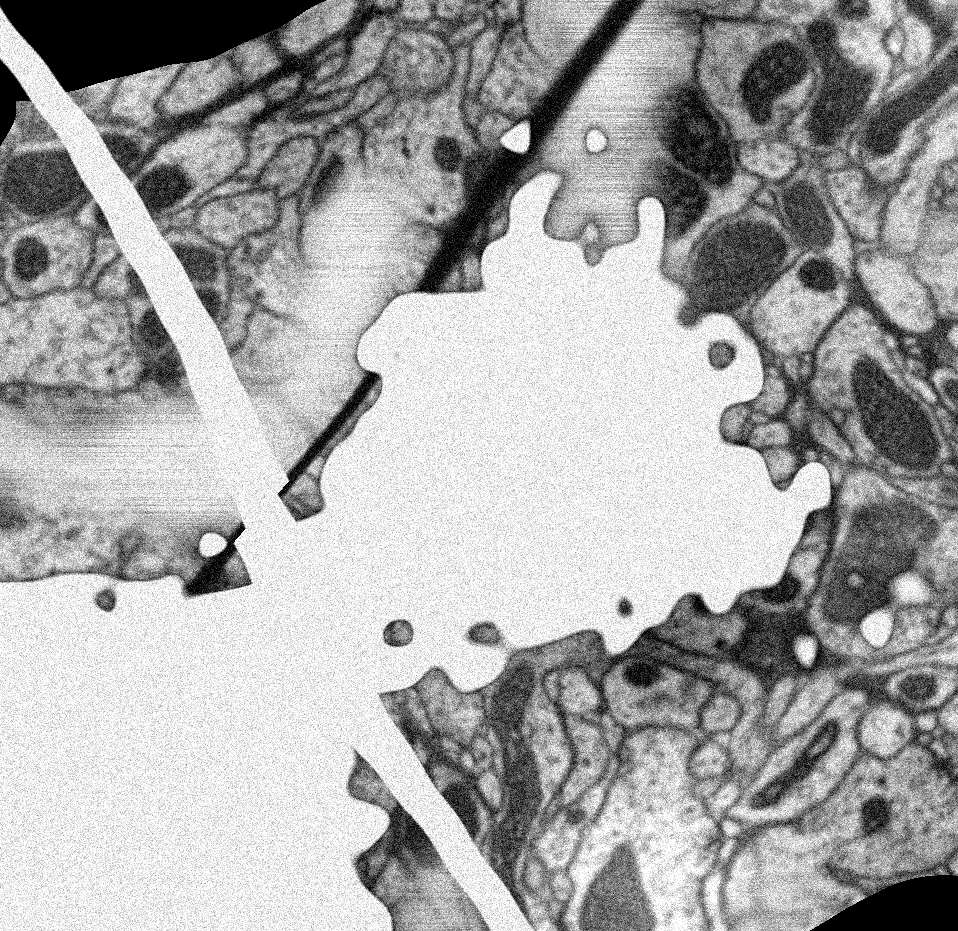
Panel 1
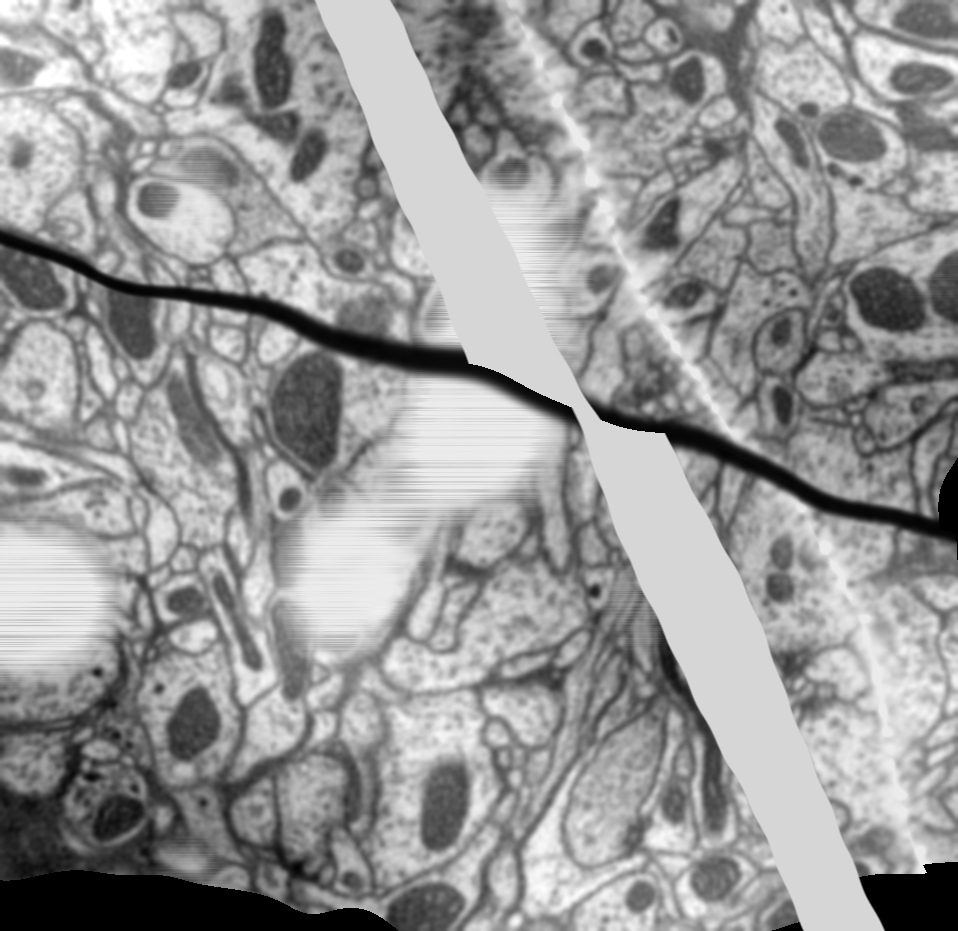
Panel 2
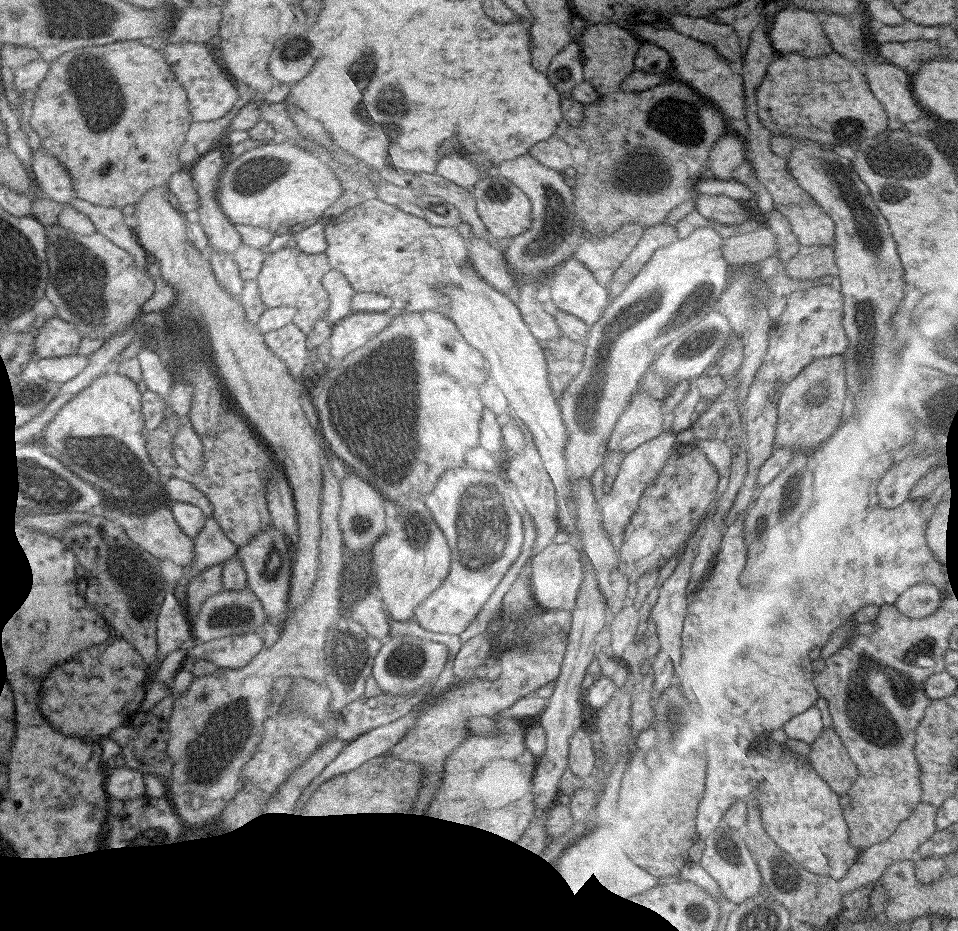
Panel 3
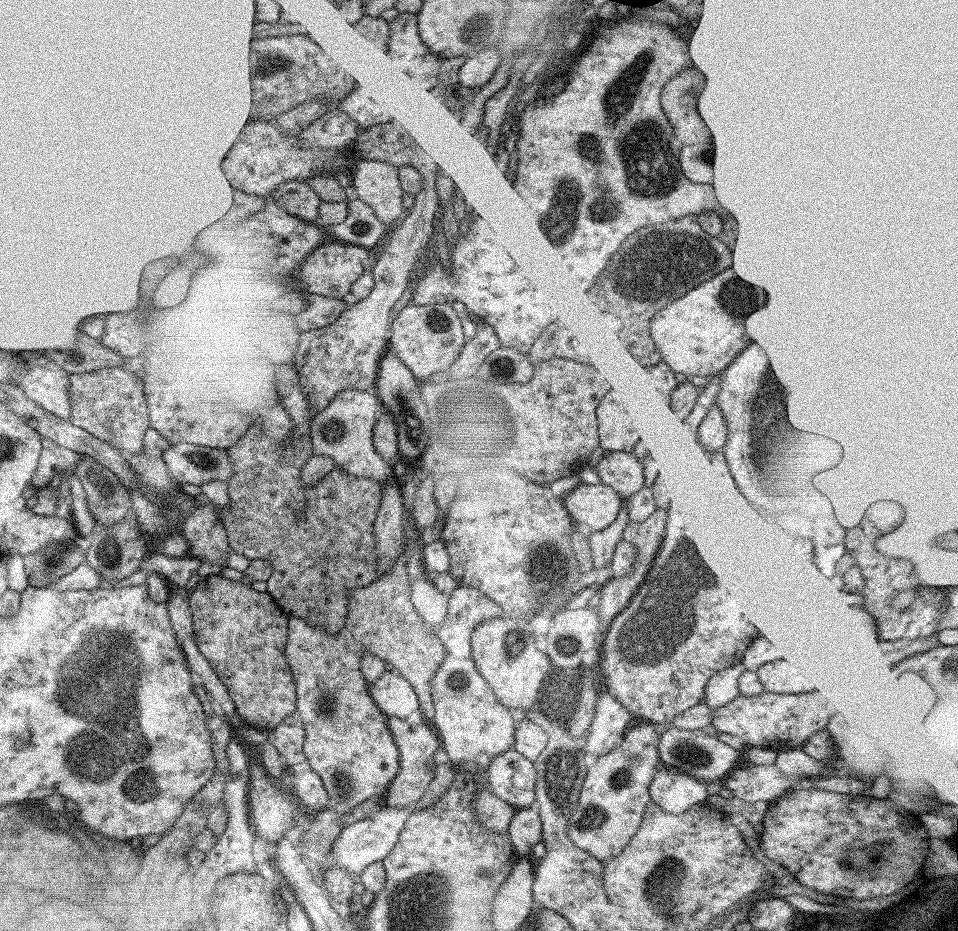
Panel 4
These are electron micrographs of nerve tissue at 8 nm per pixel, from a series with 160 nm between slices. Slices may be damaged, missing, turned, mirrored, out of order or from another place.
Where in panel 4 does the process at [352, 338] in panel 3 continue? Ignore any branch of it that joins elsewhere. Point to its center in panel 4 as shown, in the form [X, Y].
[594, 505]

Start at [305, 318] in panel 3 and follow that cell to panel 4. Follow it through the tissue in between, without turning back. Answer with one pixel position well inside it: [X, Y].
[680, 401]

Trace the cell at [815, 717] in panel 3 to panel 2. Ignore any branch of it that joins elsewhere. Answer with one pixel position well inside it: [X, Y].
[839, 667]

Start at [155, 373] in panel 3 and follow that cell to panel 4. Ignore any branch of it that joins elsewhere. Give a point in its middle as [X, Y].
[828, 526]

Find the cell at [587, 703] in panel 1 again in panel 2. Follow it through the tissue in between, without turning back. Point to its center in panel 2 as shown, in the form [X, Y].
[490, 537]

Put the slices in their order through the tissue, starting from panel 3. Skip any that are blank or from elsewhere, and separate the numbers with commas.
3, 2, 4, 1

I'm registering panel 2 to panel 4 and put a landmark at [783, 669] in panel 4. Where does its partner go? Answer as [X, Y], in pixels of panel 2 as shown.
[97, 489]

